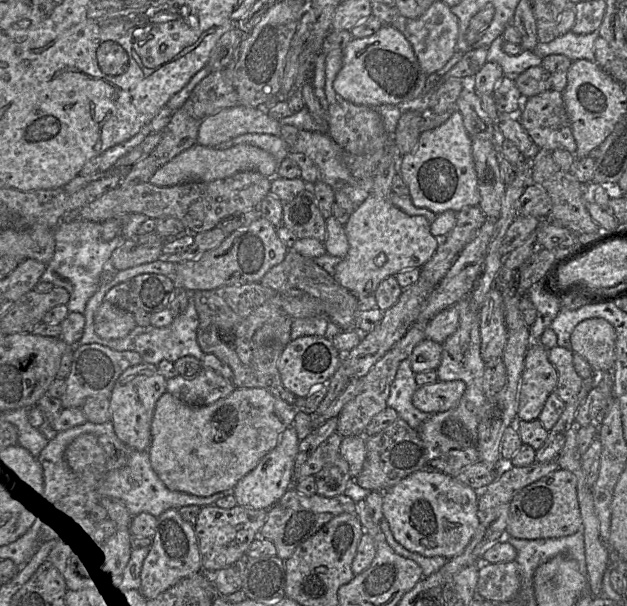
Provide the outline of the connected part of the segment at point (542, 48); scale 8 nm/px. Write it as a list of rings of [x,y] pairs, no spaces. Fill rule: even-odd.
[[[570,30],[549,43],[538,42],[533,52],[541,58],[562,54],[572,61],[586,59],[595,62],[594,43],[599,36],[598,30],[588,34],[576,34]]]

